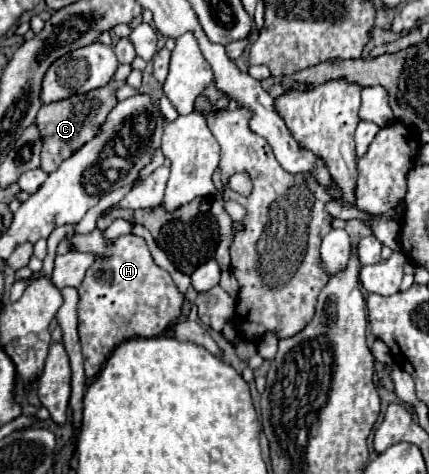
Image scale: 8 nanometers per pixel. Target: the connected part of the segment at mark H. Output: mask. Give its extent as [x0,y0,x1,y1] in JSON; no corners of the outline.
[72,230,184,380]

